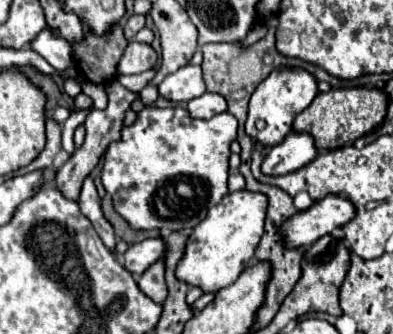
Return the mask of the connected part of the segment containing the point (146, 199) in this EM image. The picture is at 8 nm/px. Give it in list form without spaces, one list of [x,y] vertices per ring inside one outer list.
[[[144,107],[134,125],[122,129],[122,139],[110,143],[104,155],[102,185],[112,197],[112,205],[132,229],[168,229],[190,233],[200,223],[208,209],[228,193],[228,157],[230,143],[236,139],[238,121],[230,113],[214,115],[212,119],[192,119],[186,109]]]

